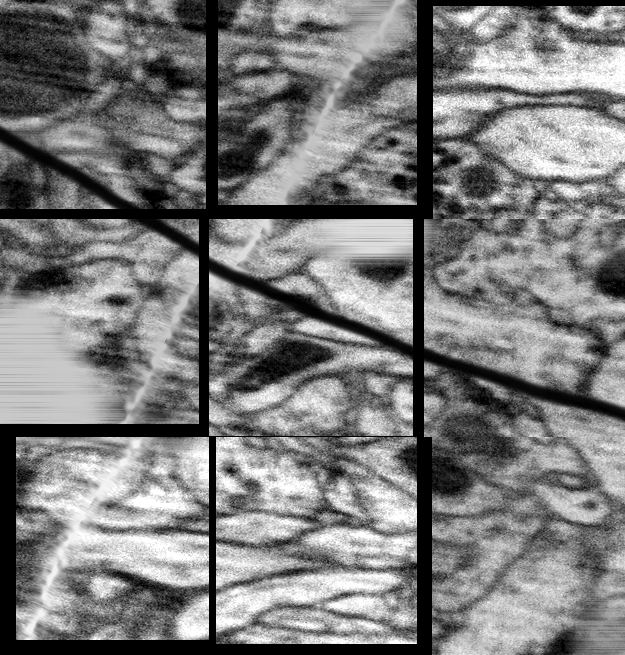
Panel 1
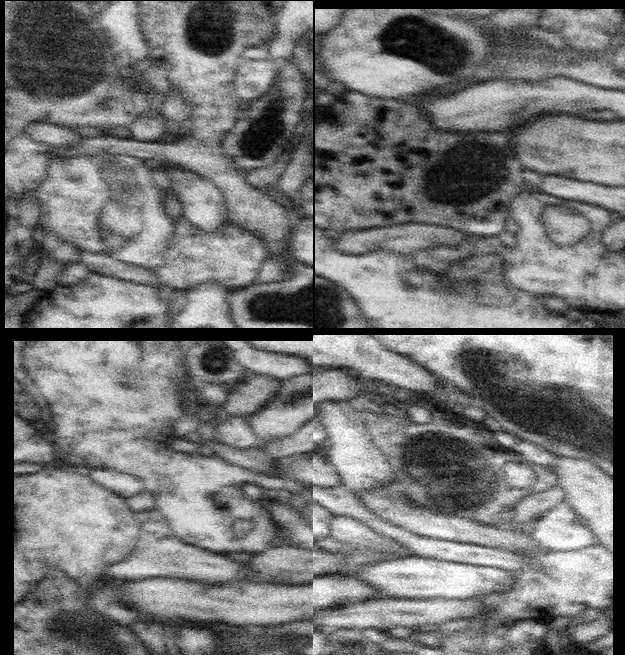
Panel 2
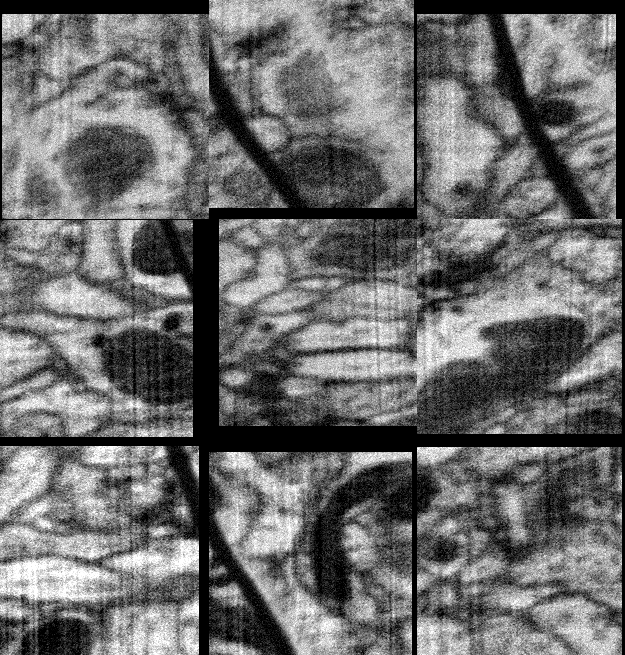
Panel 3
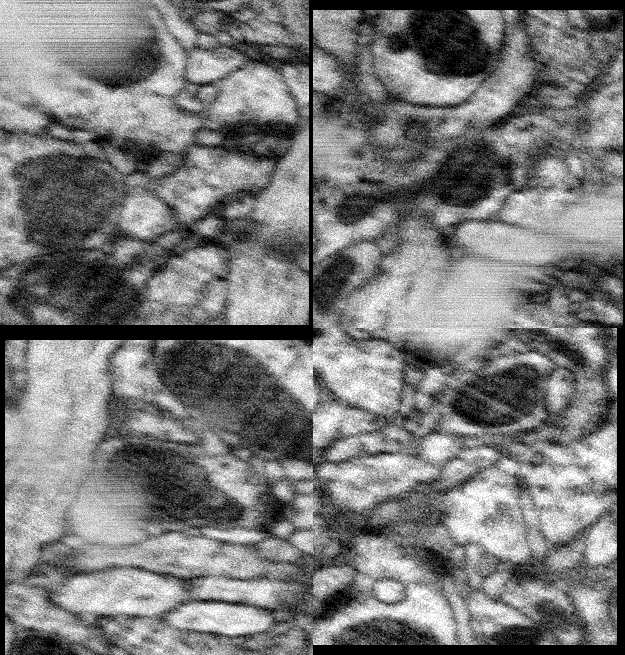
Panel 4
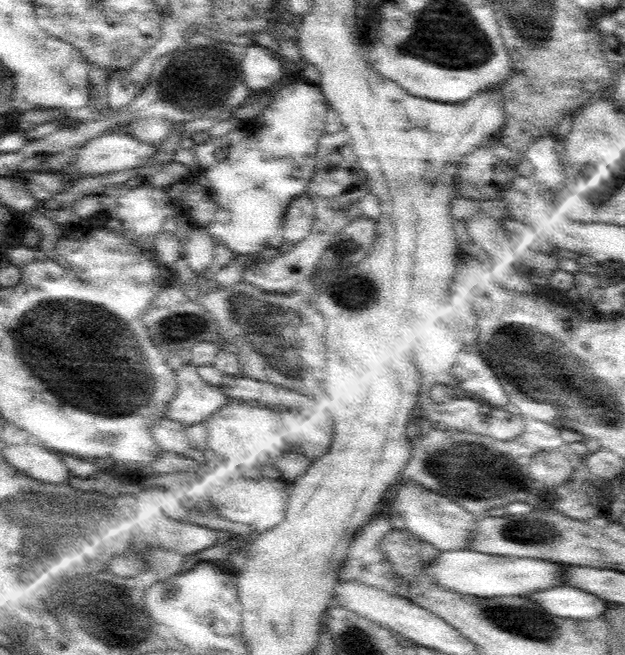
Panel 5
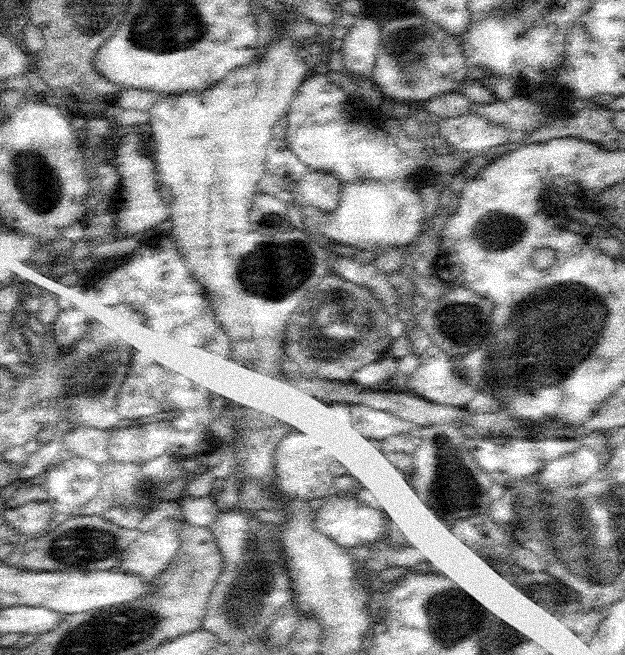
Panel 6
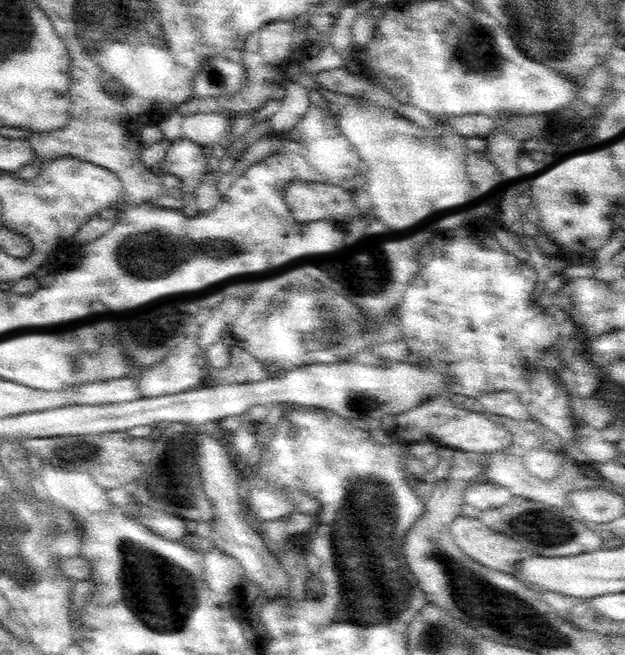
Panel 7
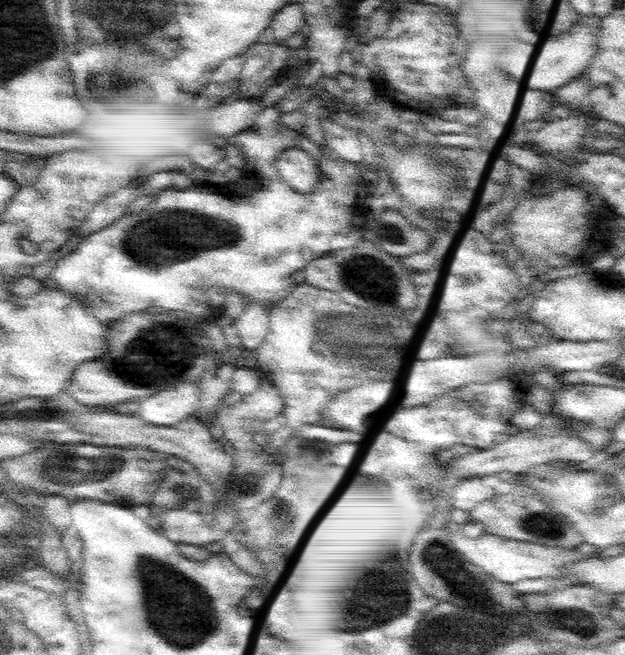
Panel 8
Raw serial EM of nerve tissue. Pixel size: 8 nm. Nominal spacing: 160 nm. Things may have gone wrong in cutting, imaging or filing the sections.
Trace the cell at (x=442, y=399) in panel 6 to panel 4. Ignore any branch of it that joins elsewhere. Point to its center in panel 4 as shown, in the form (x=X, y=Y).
(x=208, y=67)

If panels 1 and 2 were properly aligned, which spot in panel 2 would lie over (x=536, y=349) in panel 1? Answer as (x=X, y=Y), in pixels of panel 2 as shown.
(x=520, y=347)

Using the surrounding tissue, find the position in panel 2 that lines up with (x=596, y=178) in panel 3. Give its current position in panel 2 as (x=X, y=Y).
(x=213, y=389)

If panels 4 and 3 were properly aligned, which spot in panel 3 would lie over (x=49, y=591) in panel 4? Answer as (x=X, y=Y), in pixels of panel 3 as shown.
(x=58, y=574)

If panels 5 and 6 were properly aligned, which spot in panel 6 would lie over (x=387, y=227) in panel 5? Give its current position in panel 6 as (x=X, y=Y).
(x=239, y=210)

